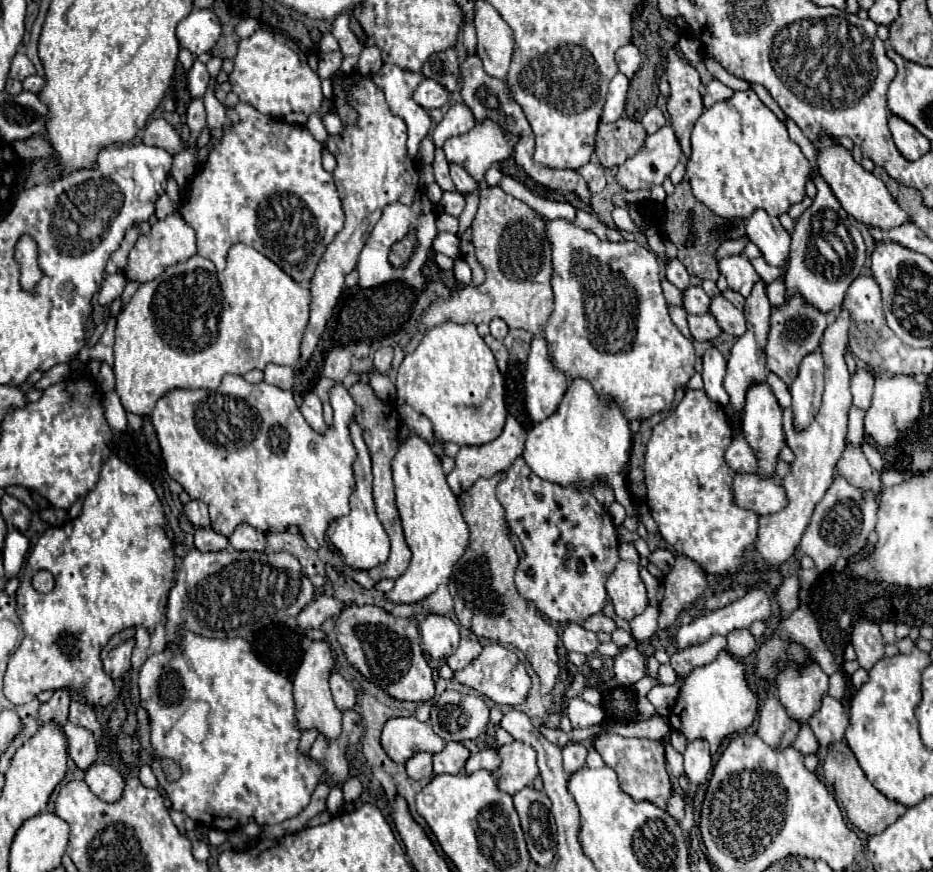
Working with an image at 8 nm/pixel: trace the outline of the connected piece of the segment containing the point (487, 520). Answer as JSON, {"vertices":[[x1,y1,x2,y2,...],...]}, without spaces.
{"vertices":[[506,472,492,478,480,478,472,488,458,496,464,522,470,528,470,544,464,556,454,564,450,578,450,594,454,598,454,612,458,622,472,630,476,636,498,640,520,648,542,682,542,694,554,688,560,672,556,654,558,634,556,628,540,614,534,602,520,596,514,586,514,570,518,566,518,554,506,526,506,514,496,498,496,486,502,482]]}

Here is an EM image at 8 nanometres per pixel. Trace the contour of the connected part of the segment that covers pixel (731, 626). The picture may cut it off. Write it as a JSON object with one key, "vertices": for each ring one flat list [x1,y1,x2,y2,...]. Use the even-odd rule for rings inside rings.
{"vertices":[[750,590,744,598,718,608,714,612,704,612,690,624,684,624,676,632,676,648,692,648,706,642,710,636,728,636,732,630,750,628,754,620,766,620,770,616,770,598,764,590]]}

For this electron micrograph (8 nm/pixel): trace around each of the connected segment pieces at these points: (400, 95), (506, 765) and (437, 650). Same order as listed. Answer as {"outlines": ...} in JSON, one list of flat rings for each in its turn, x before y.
{"outlines":[[[382,64,382,68,376,74,372,74,372,78,374,82,378,82,378,86,382,86,390,110,394,110,394,114,398,114,406,122,408,154,410,158,416,158,418,146,430,130,428,112,412,96,424,80,424,76,420,72,412,72,396,64]],[[512,742,500,748,502,764,498,768,498,786,508,794,516,794,540,774,536,750,524,742]],[[428,614,420,626,422,646,434,660,446,660,458,648,458,624,440,614]]]}

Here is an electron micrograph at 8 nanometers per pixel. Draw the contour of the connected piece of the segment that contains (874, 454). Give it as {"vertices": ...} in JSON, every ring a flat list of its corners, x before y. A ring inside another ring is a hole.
{"vertices":[[864,442,864,444,862,444,862,452,864,452,864,456,868,458,868,462,870,462,872,468,876,468,876,470,882,470,882,468,884,468,884,464,882,464,882,456,880,456,880,452,876,450,876,446]]}

